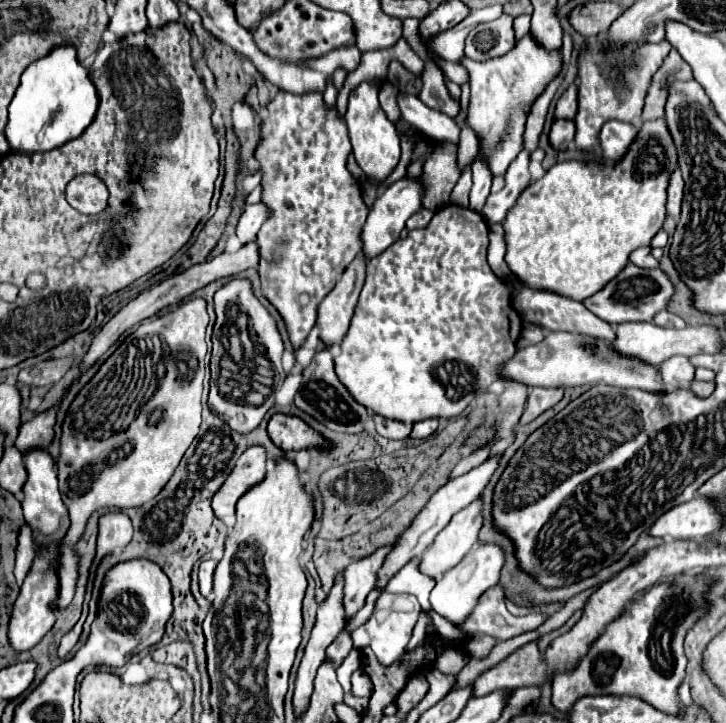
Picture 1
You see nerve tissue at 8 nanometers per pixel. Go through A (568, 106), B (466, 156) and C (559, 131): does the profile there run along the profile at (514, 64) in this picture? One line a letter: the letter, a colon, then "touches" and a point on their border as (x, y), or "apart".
A: apart
B: touches (474, 131)
C: apart

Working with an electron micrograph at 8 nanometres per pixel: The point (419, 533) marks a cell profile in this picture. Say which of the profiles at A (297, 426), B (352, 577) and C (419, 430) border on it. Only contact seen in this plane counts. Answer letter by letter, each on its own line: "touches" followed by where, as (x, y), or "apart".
A: apart
B: touches (381, 566)
C: apart

